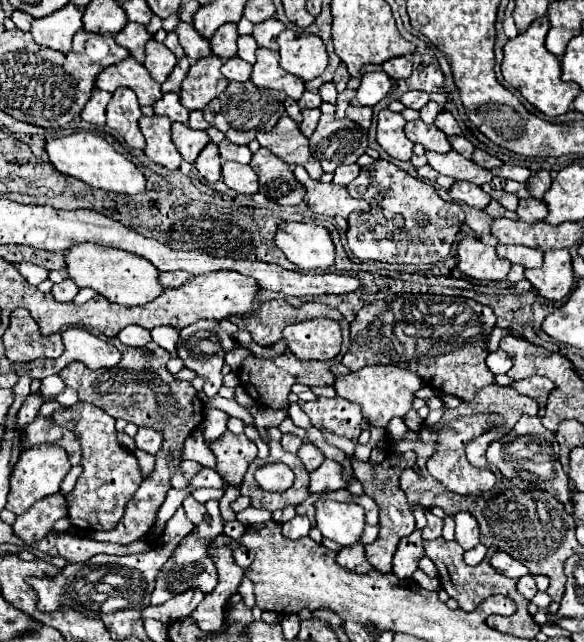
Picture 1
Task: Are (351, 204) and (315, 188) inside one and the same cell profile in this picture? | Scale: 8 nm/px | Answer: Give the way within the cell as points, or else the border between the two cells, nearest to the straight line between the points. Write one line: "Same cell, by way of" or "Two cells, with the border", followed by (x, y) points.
Same cell, by way of (335, 194)

